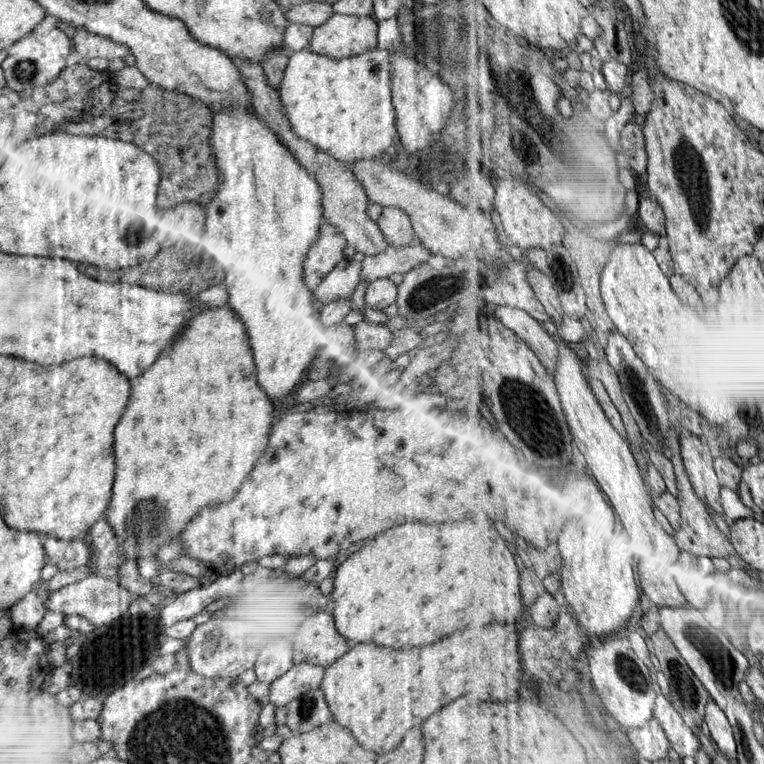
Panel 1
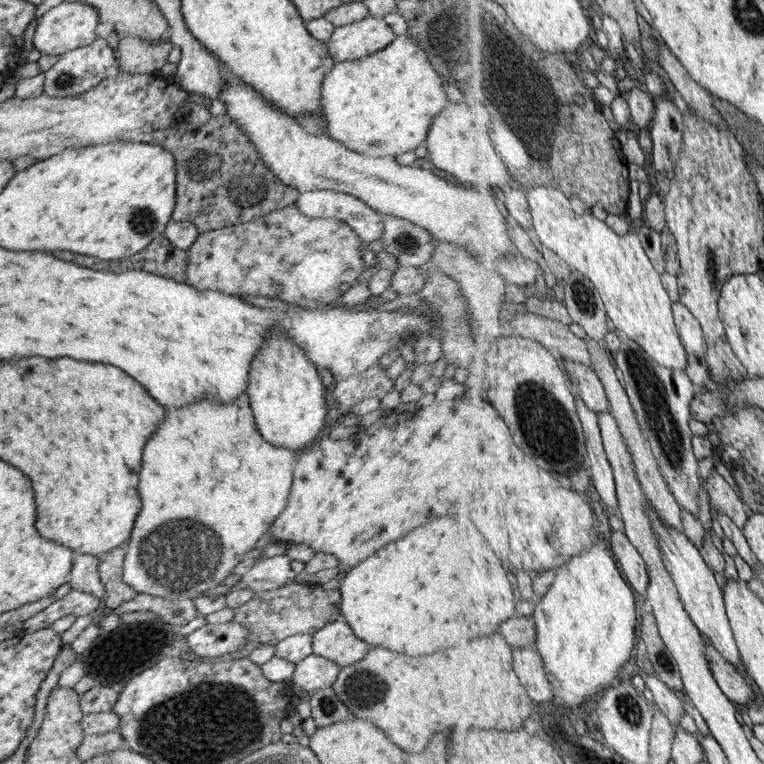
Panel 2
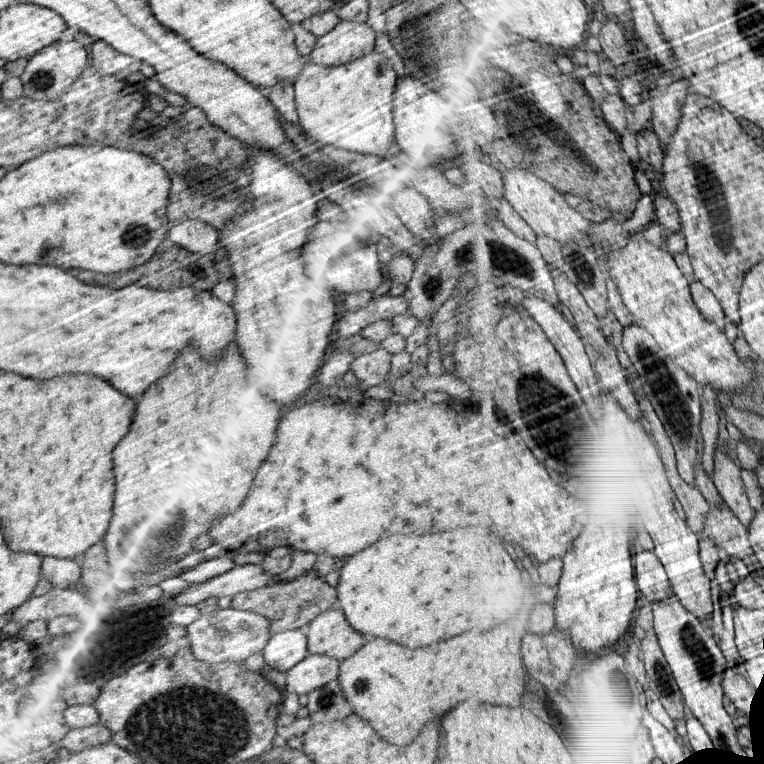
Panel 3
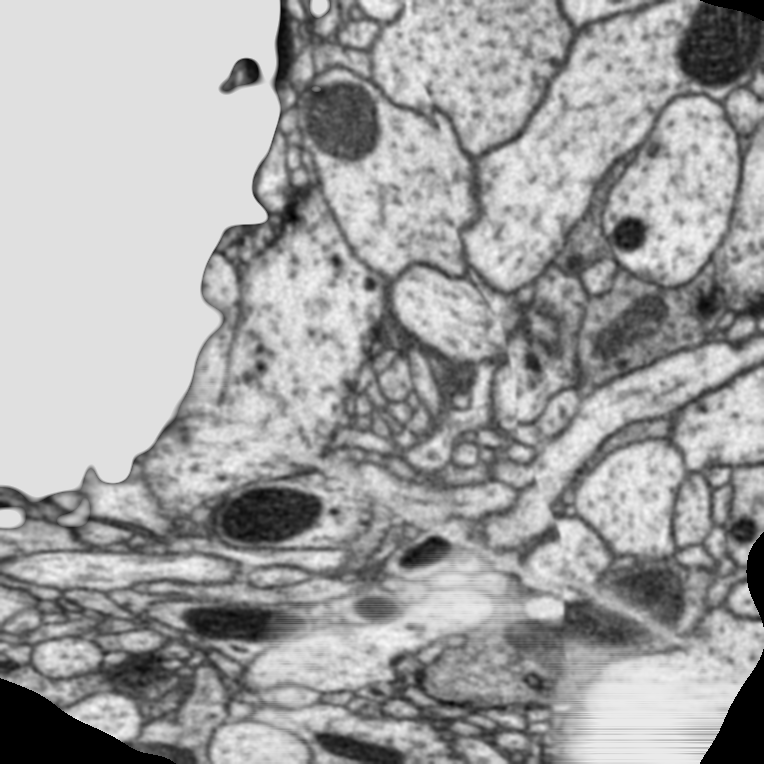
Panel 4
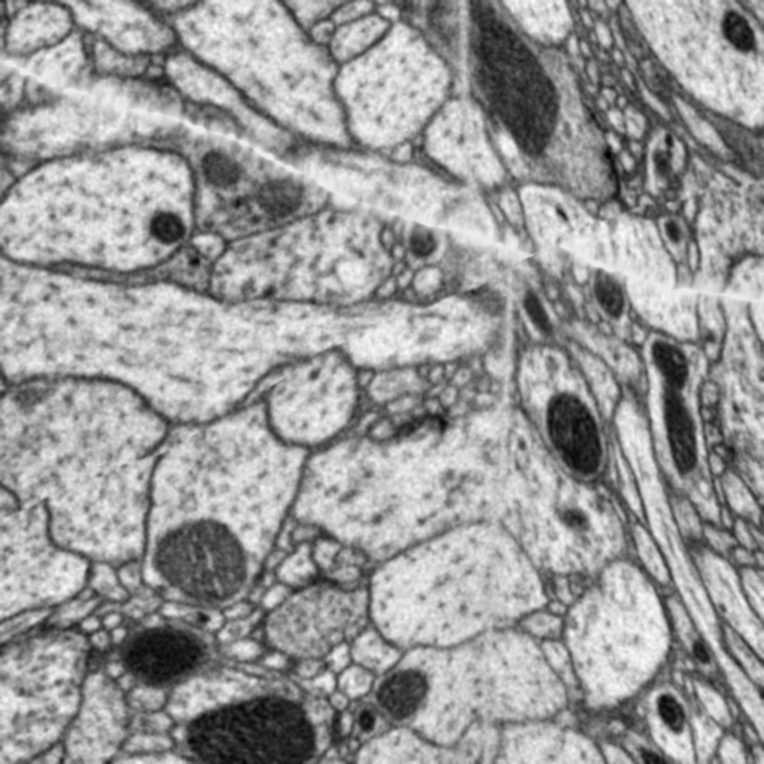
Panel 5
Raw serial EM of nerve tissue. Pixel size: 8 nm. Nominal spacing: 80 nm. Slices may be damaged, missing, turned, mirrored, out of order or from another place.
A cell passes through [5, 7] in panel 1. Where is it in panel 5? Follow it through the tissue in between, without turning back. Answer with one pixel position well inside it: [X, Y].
[36, 25]

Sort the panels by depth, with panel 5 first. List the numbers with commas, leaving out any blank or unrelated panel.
5, 2, 4, 3, 1

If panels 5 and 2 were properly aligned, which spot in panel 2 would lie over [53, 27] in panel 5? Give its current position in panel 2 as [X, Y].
[88, 31]

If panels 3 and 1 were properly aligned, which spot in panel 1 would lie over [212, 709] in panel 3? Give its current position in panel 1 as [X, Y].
[208, 725]

